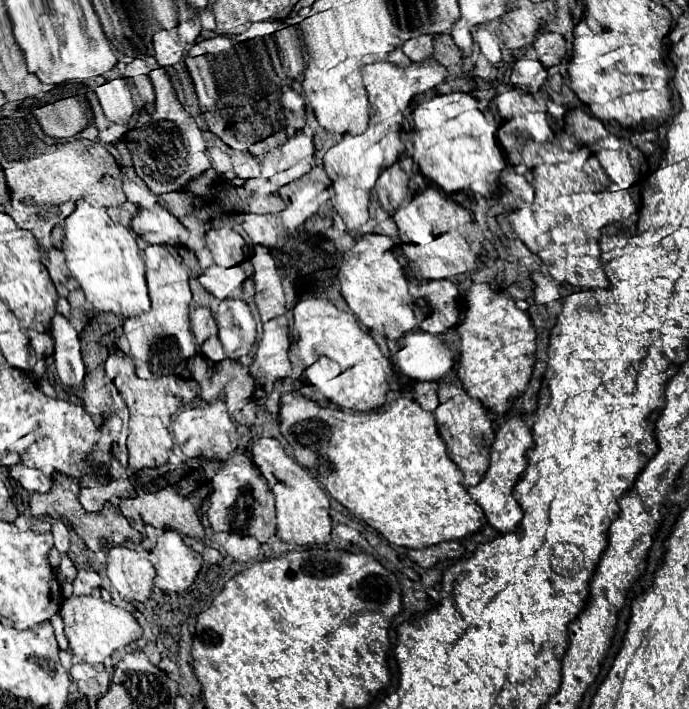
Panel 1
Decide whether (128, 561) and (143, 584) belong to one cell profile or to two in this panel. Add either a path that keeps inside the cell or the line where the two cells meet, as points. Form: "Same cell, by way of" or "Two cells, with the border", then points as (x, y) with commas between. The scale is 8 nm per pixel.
Same cell, by way of (136, 573)

